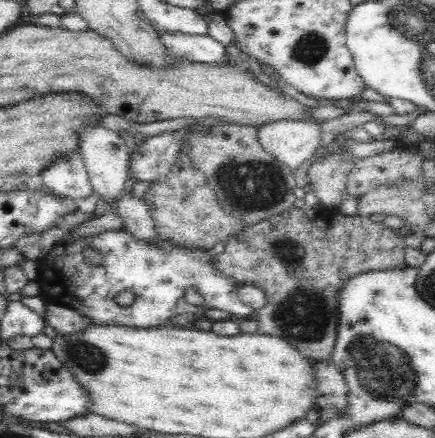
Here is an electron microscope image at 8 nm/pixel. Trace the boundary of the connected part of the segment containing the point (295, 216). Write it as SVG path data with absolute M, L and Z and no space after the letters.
M292 207L278 215L267 216L254 225L246 225L238 238L225 243L225 250L216 256L219 273L234 282L250 284L264 292L265 304L257 310L256 333L285 340L306 359L323 360L333 354L337 342L338 301L340 289L350 278L370 270L401 269L406 265L405 233L384 226L384 221L359 215L345 215L336 207L322 211L302 211Z

